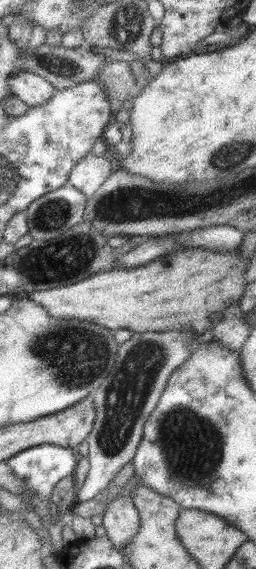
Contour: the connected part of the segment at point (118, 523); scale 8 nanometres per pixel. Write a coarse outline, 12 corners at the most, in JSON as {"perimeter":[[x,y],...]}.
{"perimeter":[[117,495],[103,511],[102,526],[121,552],[139,527],[131,497]]}

